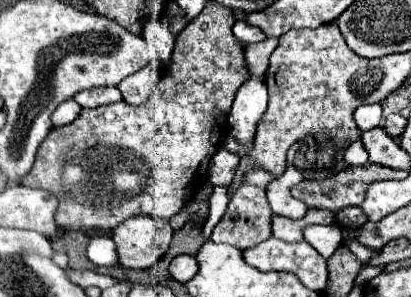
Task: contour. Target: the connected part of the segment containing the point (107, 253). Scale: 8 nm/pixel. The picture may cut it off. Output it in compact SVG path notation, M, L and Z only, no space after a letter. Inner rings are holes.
M92 237L90 245L88 245L88 259L96 265L96 267L110 267L116 265L116 245L110 237Z

